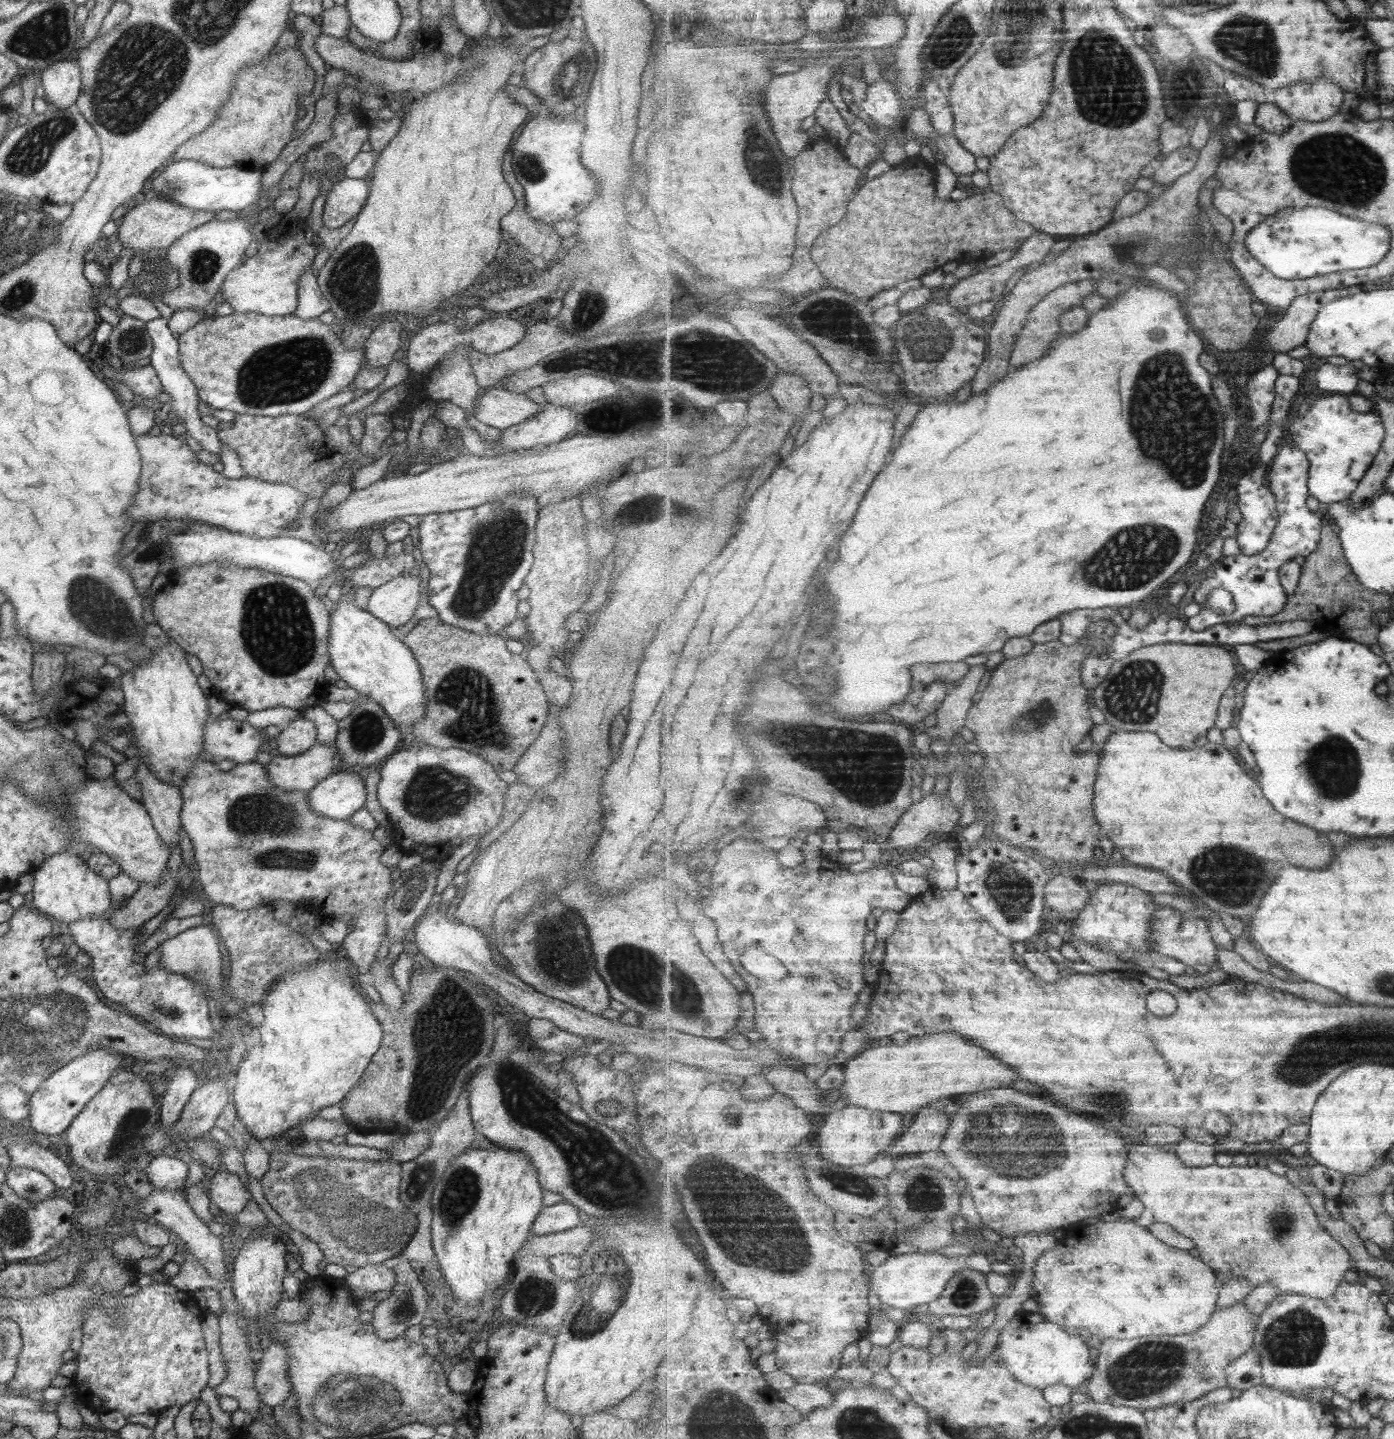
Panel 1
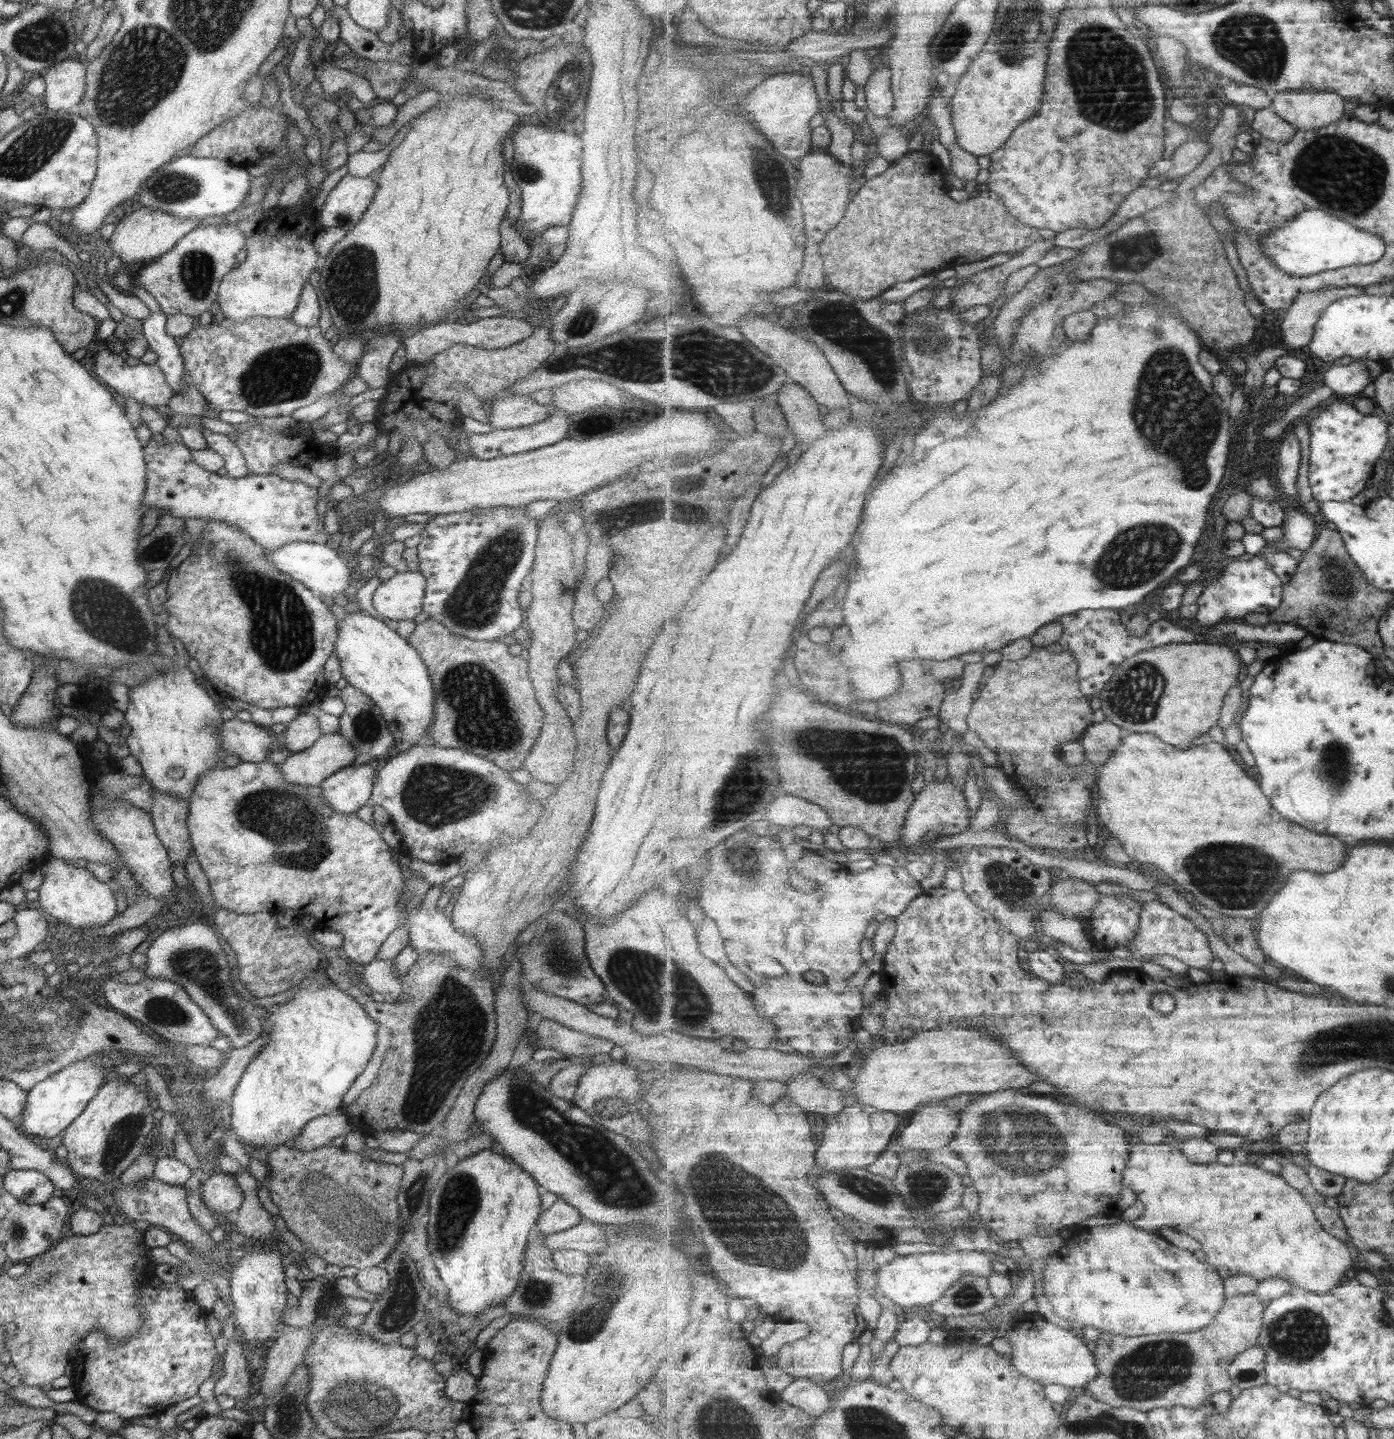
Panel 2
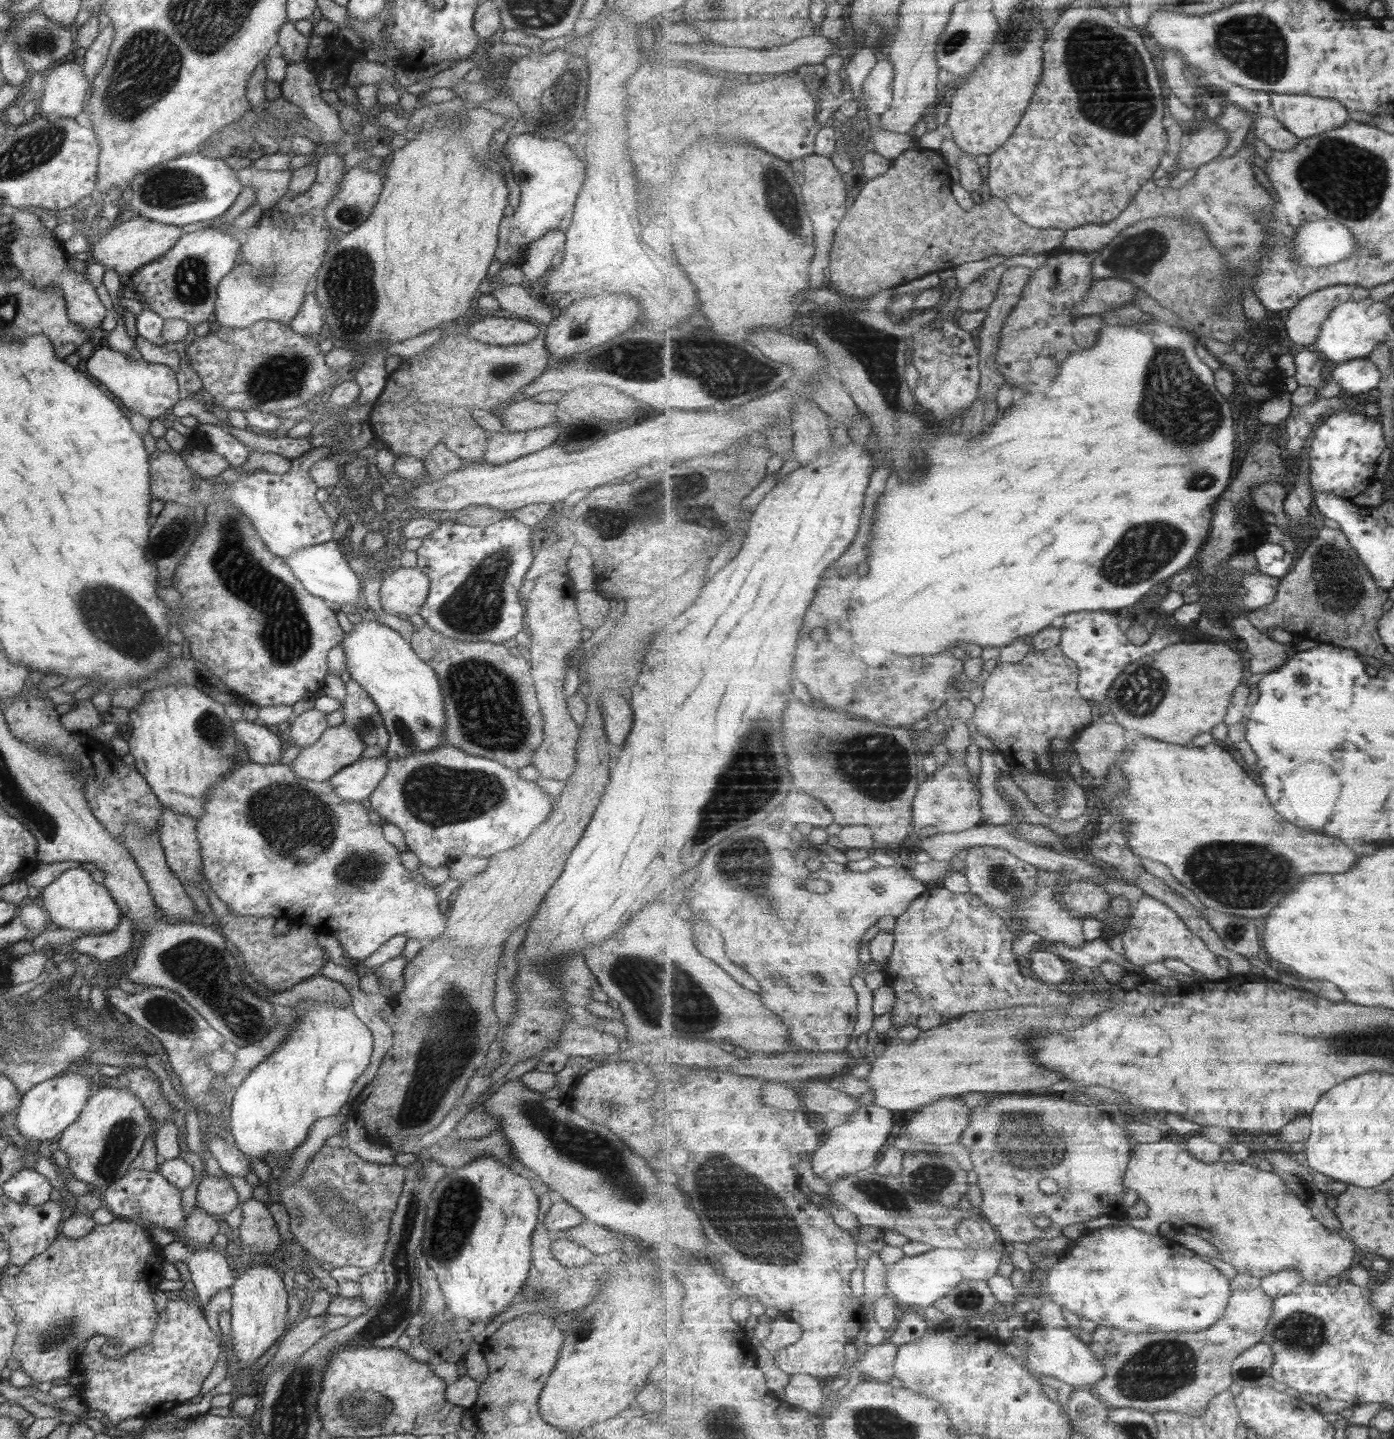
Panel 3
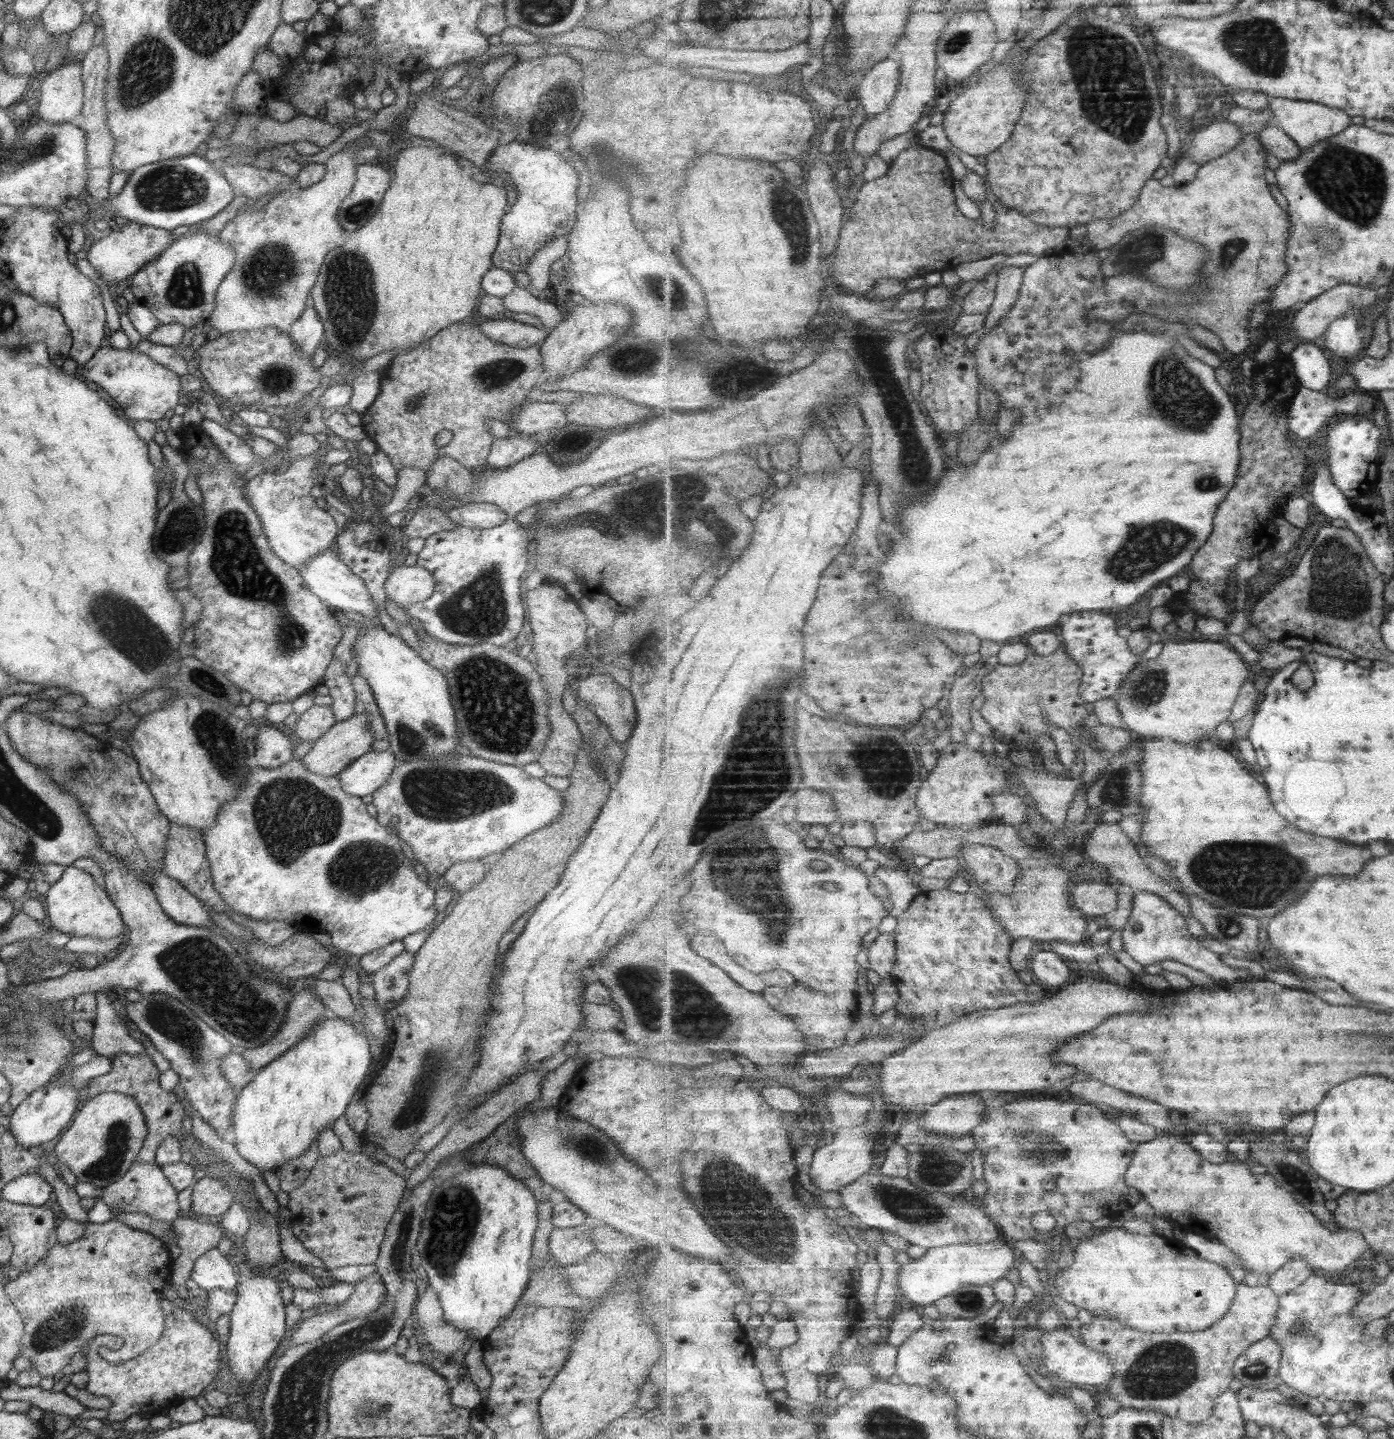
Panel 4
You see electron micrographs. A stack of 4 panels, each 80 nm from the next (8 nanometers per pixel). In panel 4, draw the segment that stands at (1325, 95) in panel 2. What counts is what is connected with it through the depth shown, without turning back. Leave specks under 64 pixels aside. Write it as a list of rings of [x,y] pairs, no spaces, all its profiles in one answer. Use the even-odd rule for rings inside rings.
[[[1271,96],[1269,102],[1273,116],[1272,123],[1287,132],[1295,142],[1298,142],[1301,149],[1312,148],[1318,142],[1336,136],[1352,125],[1351,116],[1344,110],[1331,108],[1312,100],[1291,100]]]

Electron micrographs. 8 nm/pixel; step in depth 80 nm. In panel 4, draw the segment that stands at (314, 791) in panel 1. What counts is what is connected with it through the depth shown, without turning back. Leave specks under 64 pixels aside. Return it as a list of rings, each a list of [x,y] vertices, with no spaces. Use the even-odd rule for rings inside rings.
[[[391,751],[366,752],[337,774],[341,788],[351,796],[367,796],[383,786],[396,765]]]

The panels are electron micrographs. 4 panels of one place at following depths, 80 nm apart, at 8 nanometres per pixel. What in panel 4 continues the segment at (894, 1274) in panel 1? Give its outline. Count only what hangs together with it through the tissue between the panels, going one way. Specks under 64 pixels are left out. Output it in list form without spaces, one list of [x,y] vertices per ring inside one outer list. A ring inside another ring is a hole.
[[[1002,1240],[988,1243],[969,1243],[928,1249],[919,1259],[909,1259],[900,1270],[899,1284],[902,1303],[907,1306],[929,1306],[943,1297],[951,1296],[965,1285],[992,1286],[1005,1278],[1018,1263],[1018,1253]]]

